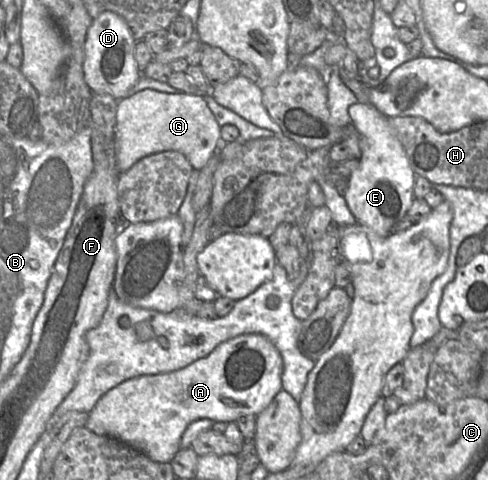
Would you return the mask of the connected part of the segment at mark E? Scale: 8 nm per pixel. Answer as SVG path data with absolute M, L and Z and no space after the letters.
M360 102L352 104L348 113L361 137L361 157L359 167L348 177L344 199L358 223L371 228L379 236L386 237L406 215L415 198L415 172L388 116L371 104Z

